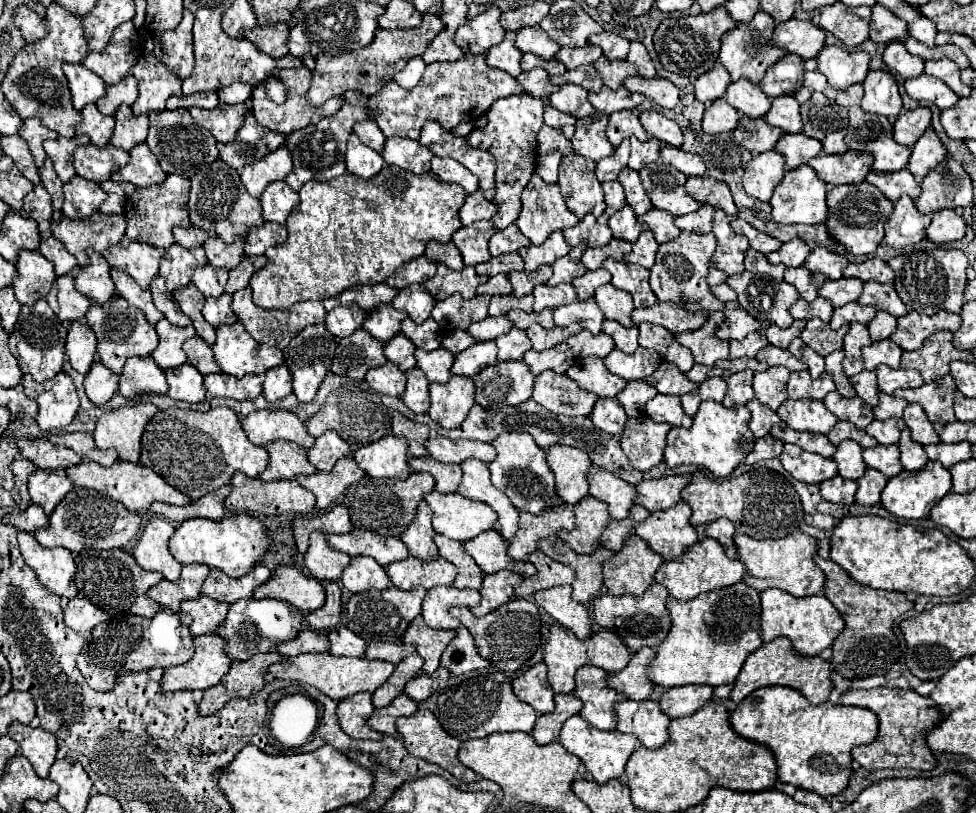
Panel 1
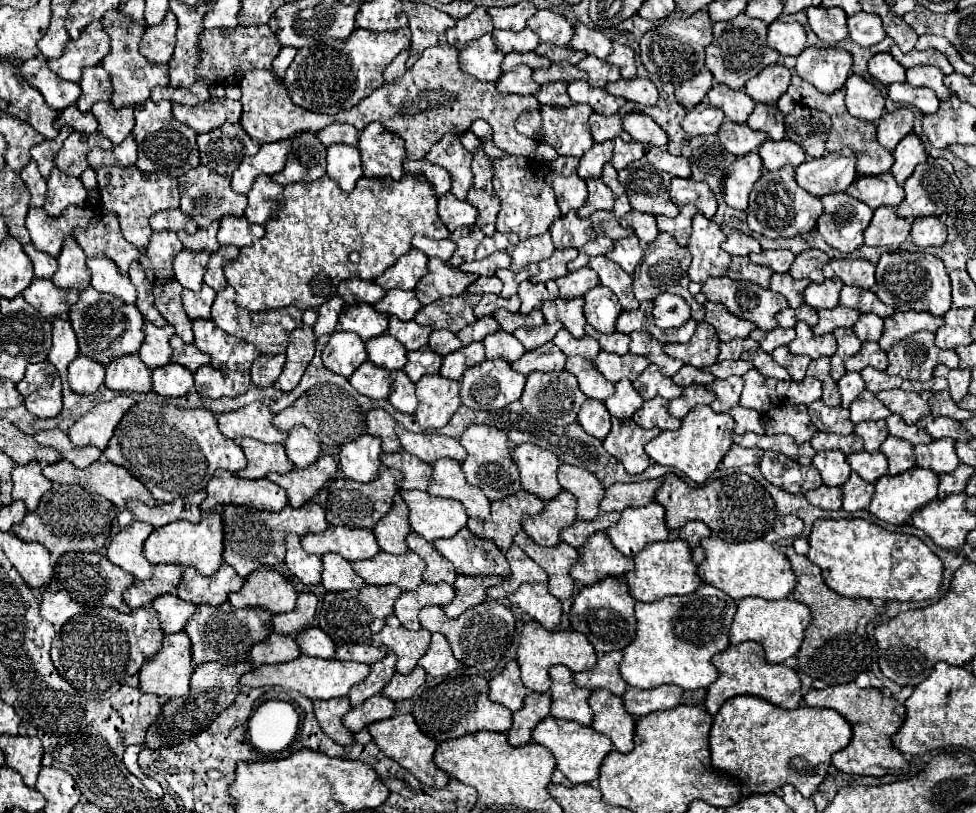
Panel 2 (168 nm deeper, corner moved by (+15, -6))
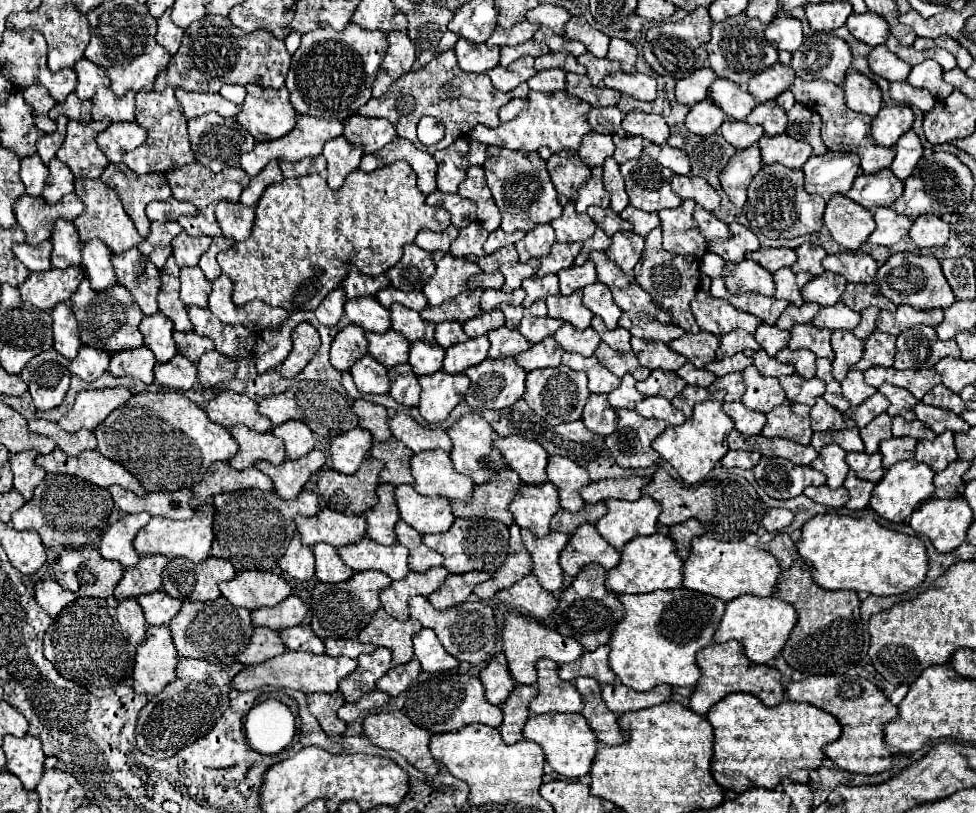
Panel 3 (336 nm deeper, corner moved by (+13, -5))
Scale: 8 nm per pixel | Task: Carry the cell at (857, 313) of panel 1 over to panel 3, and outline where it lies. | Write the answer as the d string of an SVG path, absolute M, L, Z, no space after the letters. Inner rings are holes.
M837 302L835 306L827 306L821 308L819 314L815 316L813 324L821 330L821 328L829 328L829 330L853 330L859 324L859 314L855 310L851 310L849 306L845 306L843 302Z

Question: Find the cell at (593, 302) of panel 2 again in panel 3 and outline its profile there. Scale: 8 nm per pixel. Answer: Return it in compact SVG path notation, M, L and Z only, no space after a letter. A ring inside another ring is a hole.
M601 282L583 288L583 306L589 308L595 316L601 316L607 328L617 328L617 320L621 316L619 306L613 302L609 288Z

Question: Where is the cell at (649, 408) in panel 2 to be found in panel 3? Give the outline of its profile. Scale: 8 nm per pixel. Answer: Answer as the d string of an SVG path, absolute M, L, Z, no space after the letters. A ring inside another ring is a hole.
M649 396L643 398L637 406L635 412L643 418L659 418L665 420L669 426L679 426L685 422L685 416L663 396Z

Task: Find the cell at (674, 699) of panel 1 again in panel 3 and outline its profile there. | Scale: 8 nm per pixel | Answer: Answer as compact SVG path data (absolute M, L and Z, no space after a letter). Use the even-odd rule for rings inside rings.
M603 684L601 688L603 688L603 700L607 708L613 710L617 716L631 712L631 710L643 710L643 708L651 708L661 702L667 702L673 692L673 688L667 684L657 686L649 692L637 692L623 684L611 684L611 686Z

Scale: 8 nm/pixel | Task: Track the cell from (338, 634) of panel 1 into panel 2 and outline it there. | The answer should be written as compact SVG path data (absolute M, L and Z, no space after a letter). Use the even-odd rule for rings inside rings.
M309 627L309 629L299 631L295 635L295 641L297 641L301 653L305 653L305 655L321 657L321 659L333 659L335 657L333 641L319 627Z

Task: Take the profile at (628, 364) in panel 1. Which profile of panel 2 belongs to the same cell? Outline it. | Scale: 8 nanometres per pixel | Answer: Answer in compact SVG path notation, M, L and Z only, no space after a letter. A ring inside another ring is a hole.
M599 351L599 355L595 357L595 365L611 383L617 383L623 377L635 381L649 367L649 361L633 353L615 355L607 351Z

